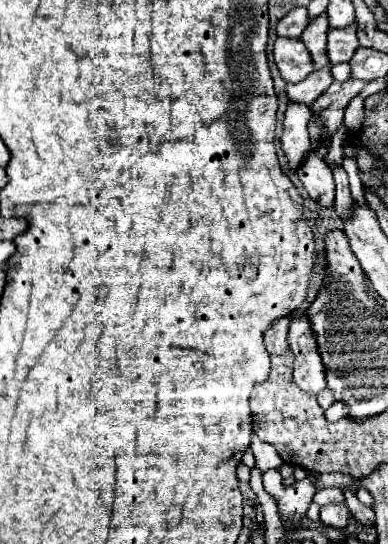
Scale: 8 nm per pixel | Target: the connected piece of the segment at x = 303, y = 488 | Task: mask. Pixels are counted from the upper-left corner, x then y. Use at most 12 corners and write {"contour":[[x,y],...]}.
{"contour":[[279,470],[263,474],[283,518],[305,516],[315,494],[313,478],[283,486]]}

